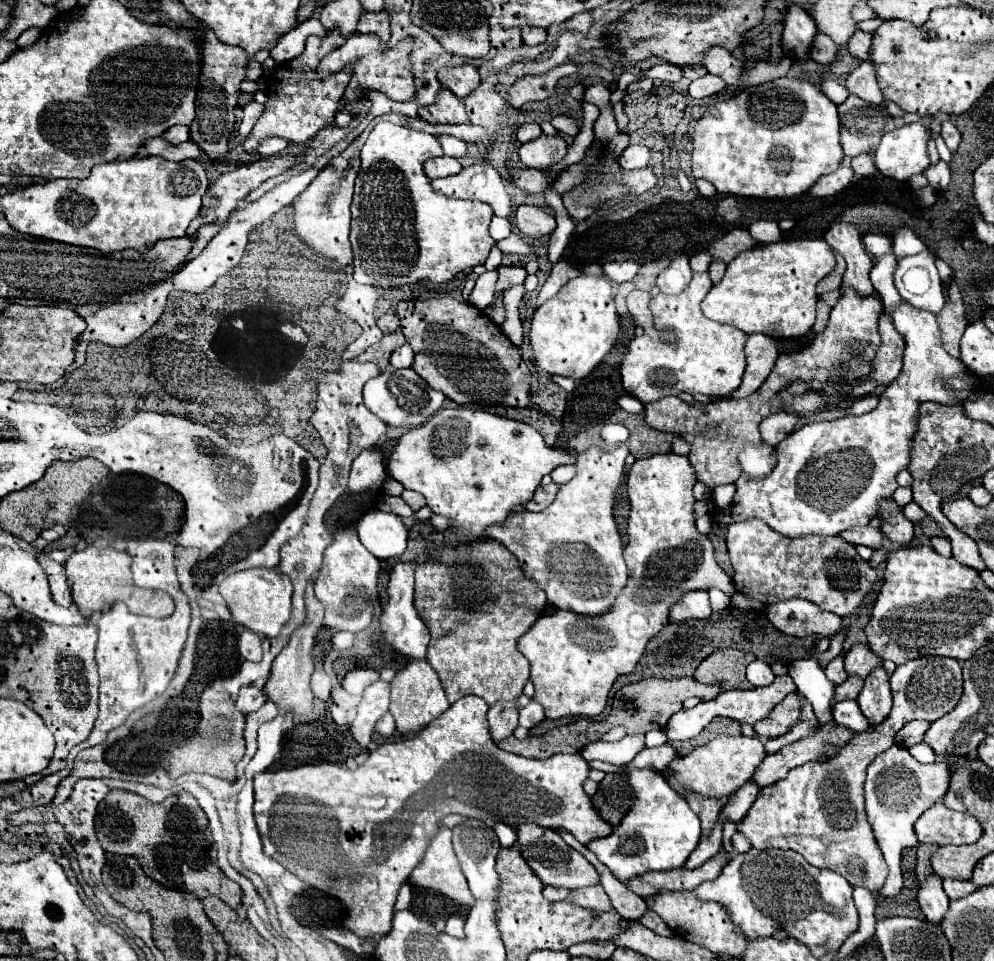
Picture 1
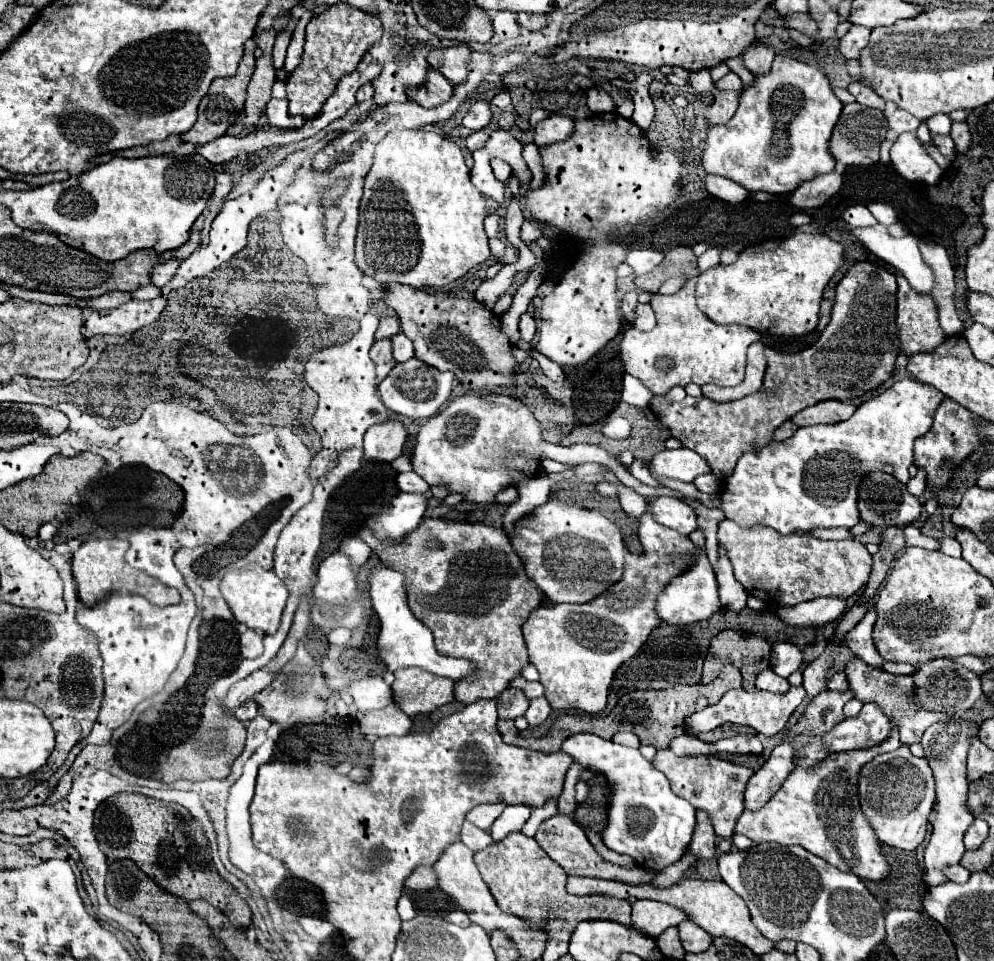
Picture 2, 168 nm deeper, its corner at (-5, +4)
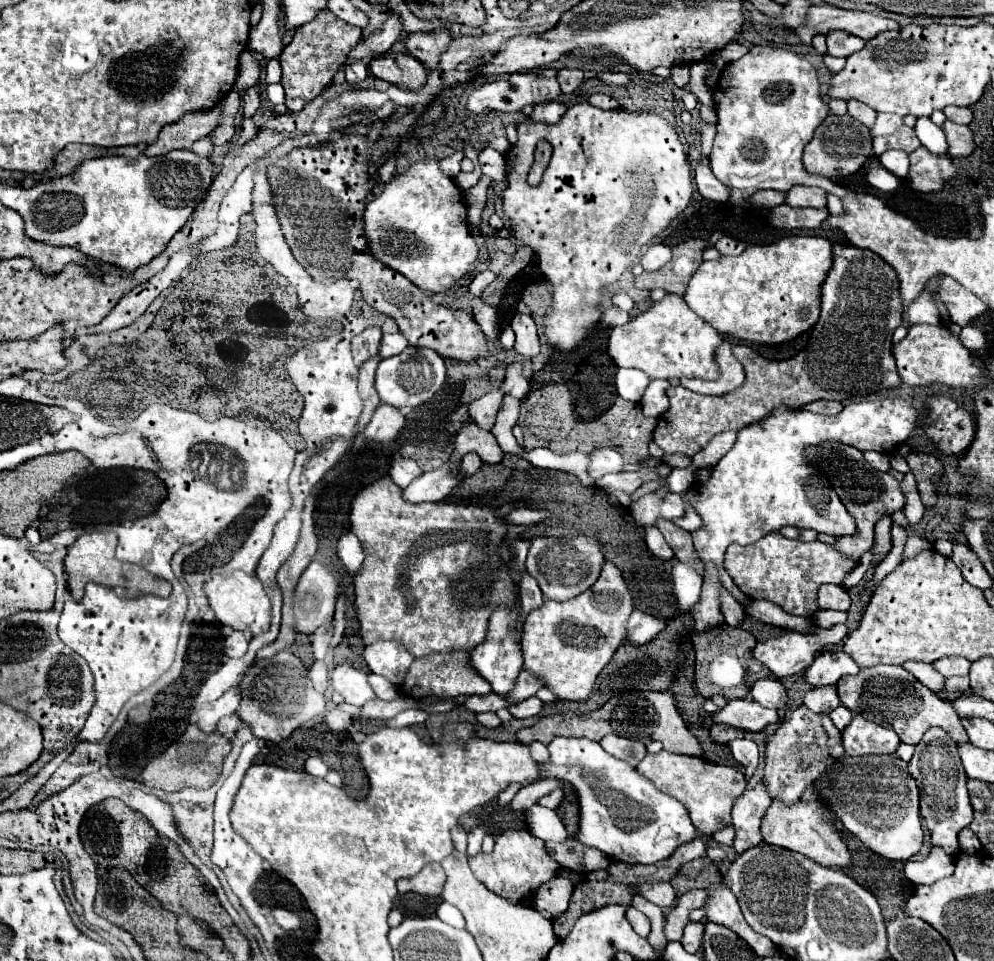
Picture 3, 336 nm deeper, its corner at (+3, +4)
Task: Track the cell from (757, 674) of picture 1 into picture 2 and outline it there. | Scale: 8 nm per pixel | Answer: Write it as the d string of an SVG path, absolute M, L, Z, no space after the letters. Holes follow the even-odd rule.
M766 669L764 673L758 675L756 679L756 689L762 689L762 691L770 691L770 693L786 693L790 689L788 681L778 677L772 669Z

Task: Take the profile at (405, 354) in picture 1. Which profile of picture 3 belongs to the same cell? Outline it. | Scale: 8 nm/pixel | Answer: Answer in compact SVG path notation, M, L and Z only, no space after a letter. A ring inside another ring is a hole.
M392 333L392 335L384 335L382 337L382 345L380 345L380 355L386 357L394 357L398 353L402 353L408 347L408 341L400 335L400 333Z

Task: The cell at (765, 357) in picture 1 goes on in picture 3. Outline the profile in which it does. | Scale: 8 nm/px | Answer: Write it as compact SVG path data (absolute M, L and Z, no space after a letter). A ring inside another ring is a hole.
M724 343L718 347L716 351L716 361L720 365L722 377L718 381L704 381L704 379L680 379L682 387L700 393L700 395L726 395L732 393L736 389L740 389L746 381L746 373L740 365L740 361L736 361L736 355L732 353L732 343Z

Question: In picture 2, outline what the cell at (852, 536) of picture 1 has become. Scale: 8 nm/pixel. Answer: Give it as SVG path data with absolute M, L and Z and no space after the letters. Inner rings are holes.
M840 527L838 529L812 529L810 535L816 537L816 539L836 539L836 541L840 541L840 539L848 539L850 531L840 529Z

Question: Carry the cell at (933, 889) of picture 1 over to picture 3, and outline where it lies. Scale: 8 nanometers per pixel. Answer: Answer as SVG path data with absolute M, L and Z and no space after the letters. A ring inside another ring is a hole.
M932 727L916 745L916 751L908 765L920 789L920 815L930 829L932 847L940 847L946 855L956 857L960 851L956 837L964 827L972 823L972 805L966 791L968 777L958 755L957 744L940 727Z

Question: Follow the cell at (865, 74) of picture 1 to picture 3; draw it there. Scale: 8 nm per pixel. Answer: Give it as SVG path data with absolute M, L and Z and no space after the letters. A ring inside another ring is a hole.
M850 99L850 101L848 101L848 113L850 113L854 119L858 119L860 123L868 125L868 127L872 127L874 121L876 121L876 111L874 111L872 107L856 101L856 99Z

